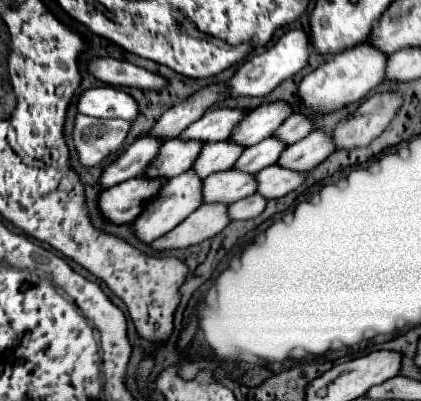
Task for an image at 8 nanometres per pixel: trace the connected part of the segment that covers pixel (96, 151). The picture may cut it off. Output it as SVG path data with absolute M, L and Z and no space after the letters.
M76 115L74 145L84 167L102 165L112 155L120 153L132 123L122 119L96 119Z

